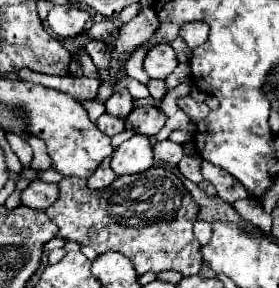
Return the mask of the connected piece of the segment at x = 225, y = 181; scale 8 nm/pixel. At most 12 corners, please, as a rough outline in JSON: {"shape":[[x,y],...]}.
{"shape":[[202,159],[202,175],[226,203],[248,197],[228,171]]}

